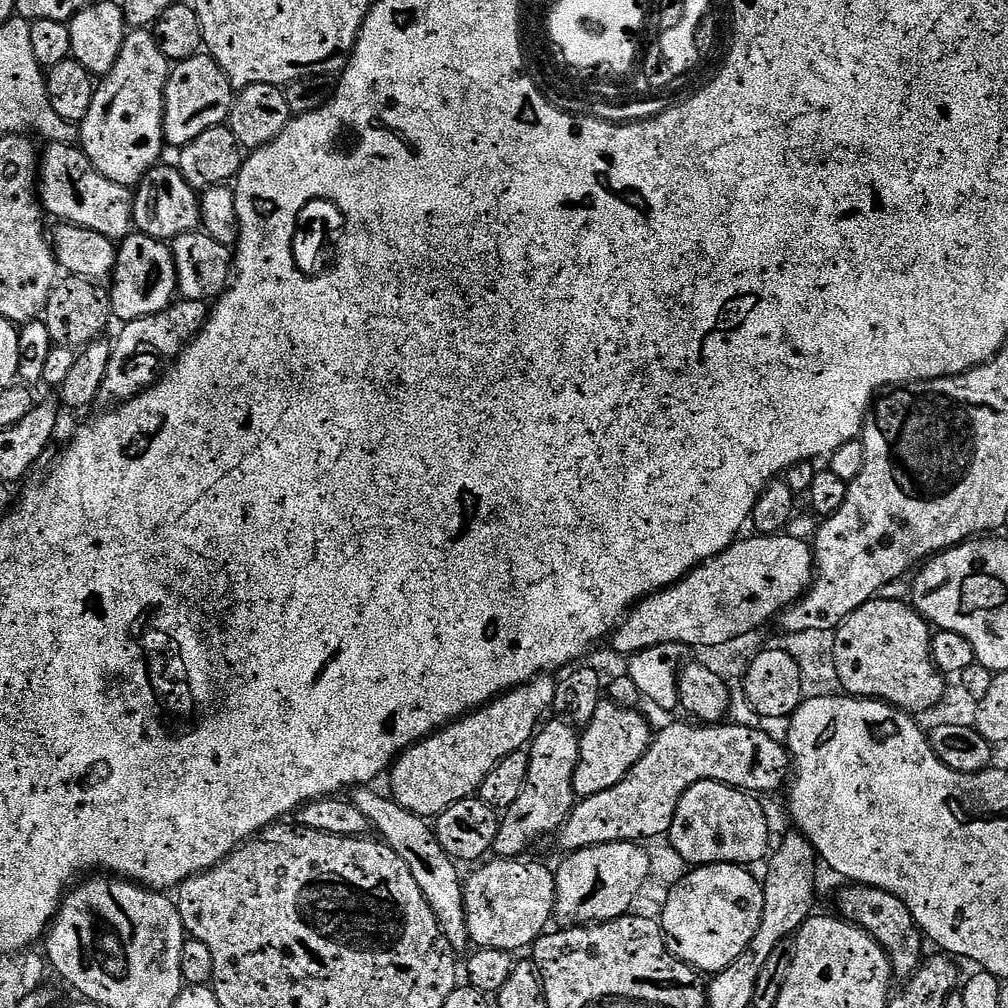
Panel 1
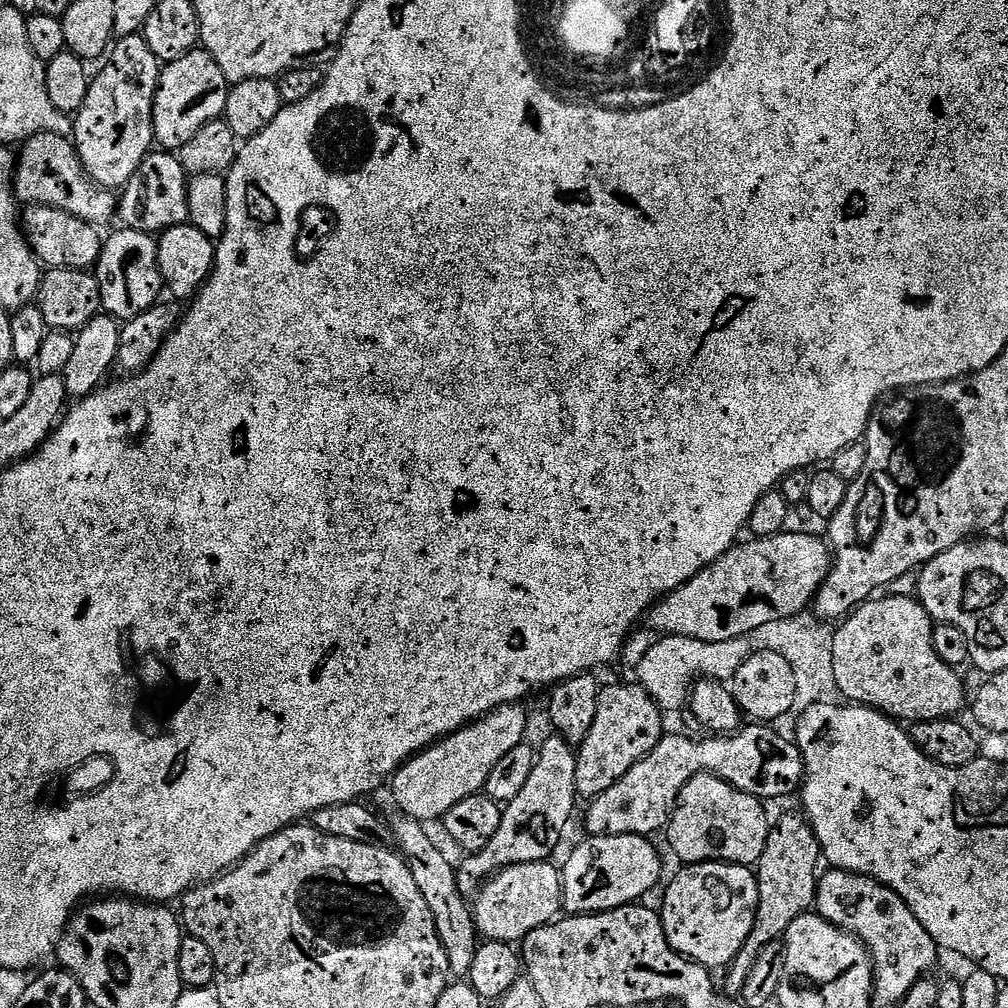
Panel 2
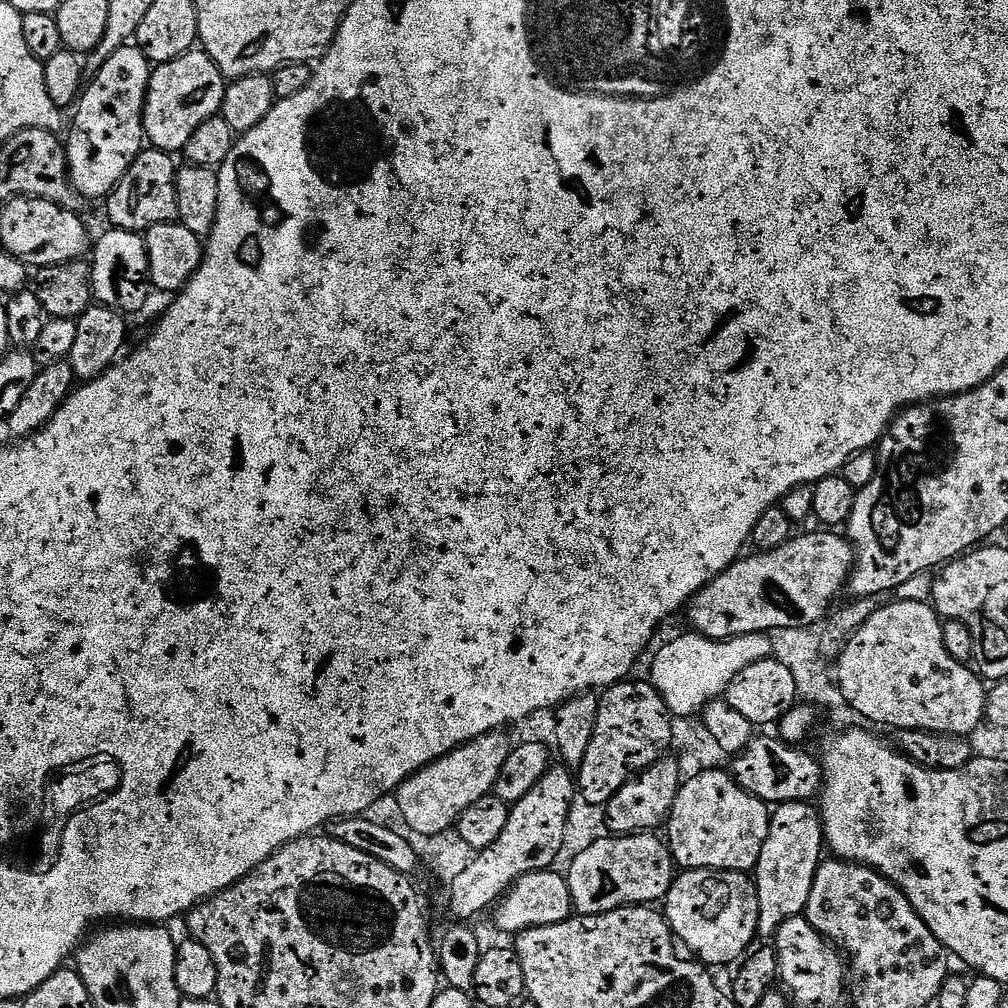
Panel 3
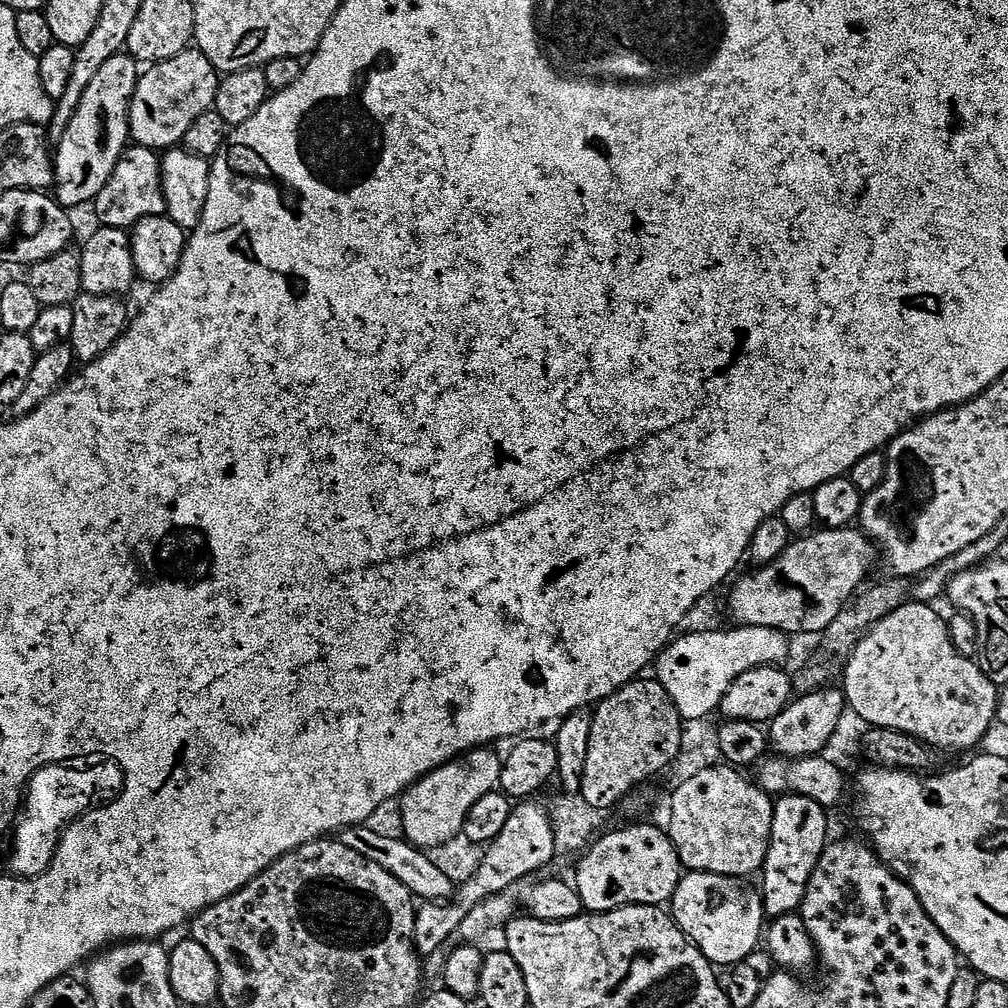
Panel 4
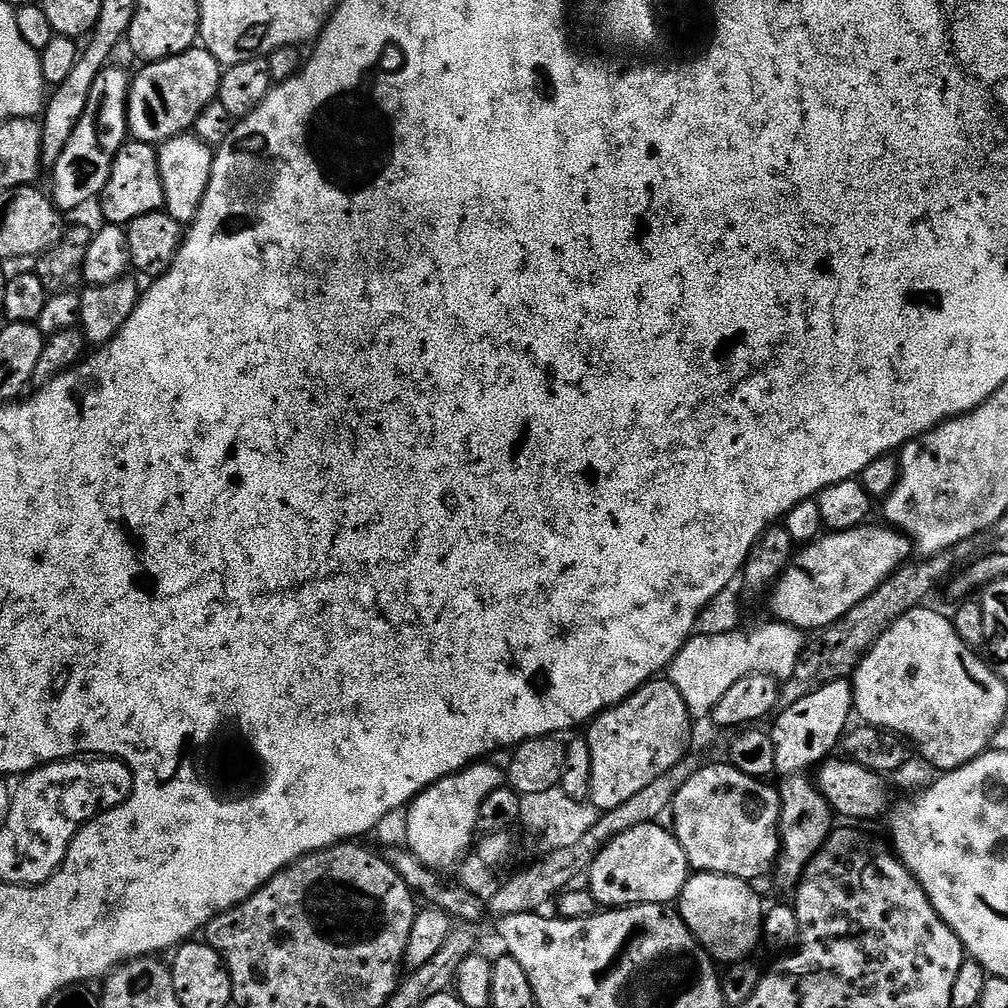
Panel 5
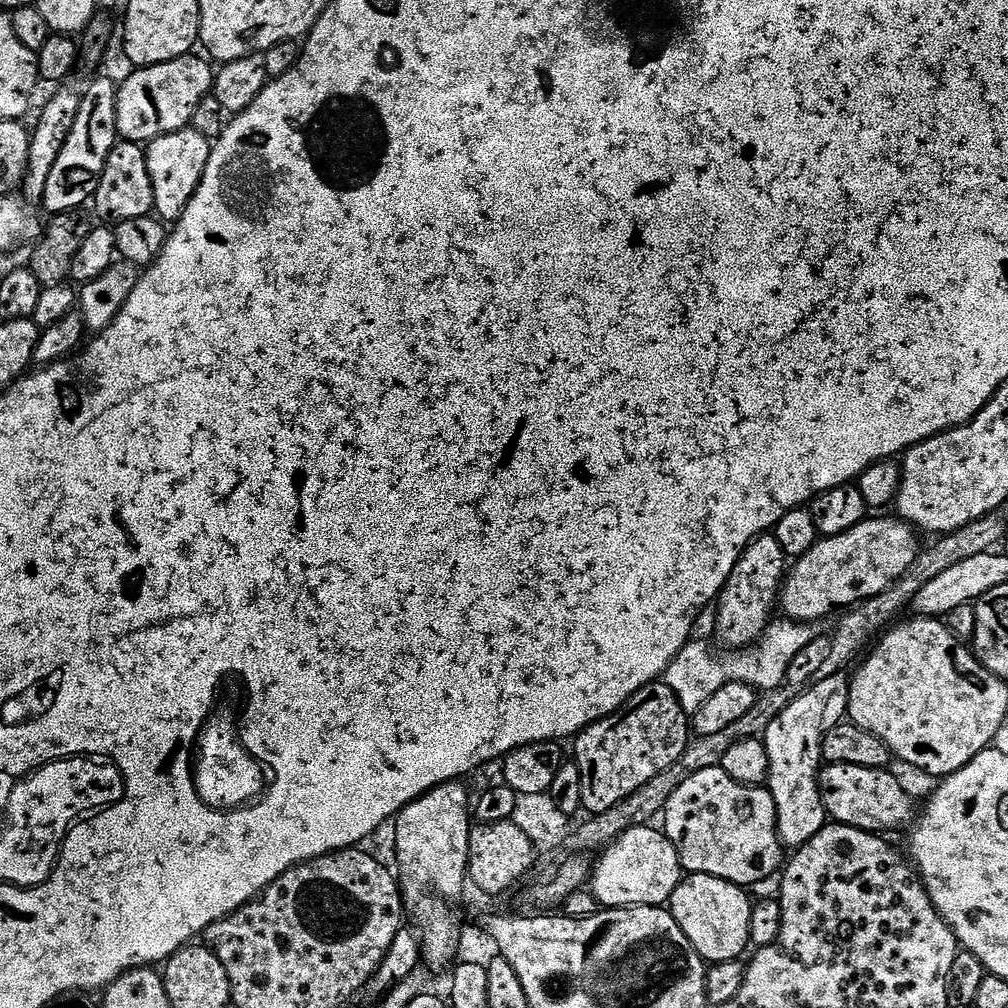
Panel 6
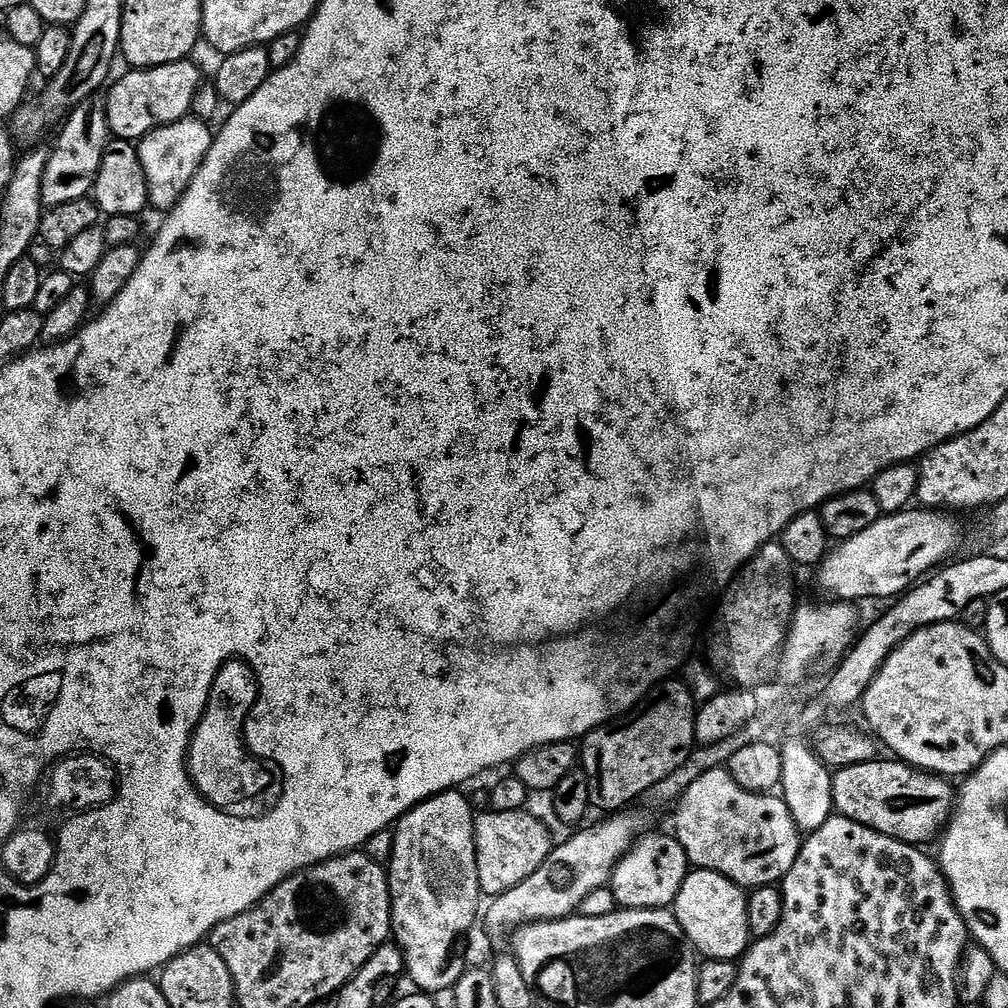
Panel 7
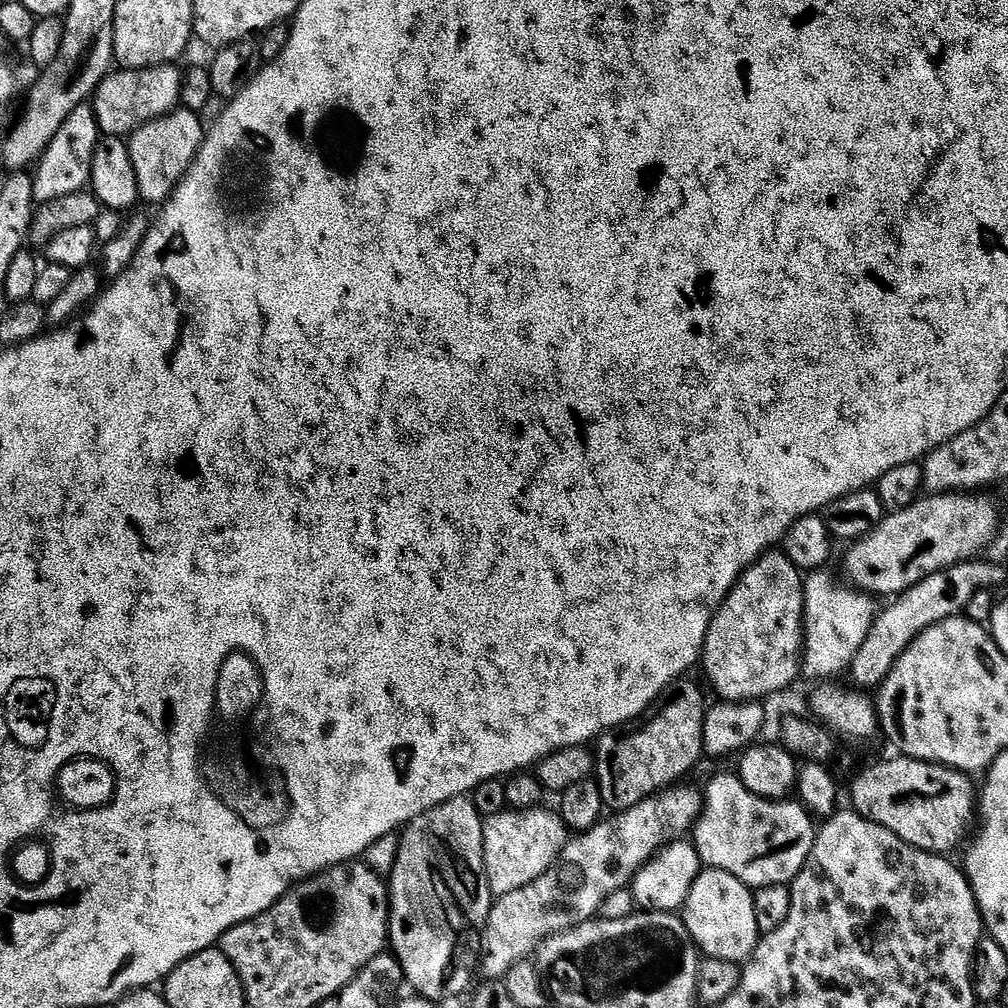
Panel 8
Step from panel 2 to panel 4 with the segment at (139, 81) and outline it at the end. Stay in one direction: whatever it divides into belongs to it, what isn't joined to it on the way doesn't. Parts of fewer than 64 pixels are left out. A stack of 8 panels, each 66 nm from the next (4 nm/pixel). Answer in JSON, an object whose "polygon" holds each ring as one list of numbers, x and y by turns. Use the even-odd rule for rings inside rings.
{"polygon":[[119,54,103,63,82,95,77,113,74,114,65,136,55,145,54,164,64,164,64,160,68,160,68,172,72,172,72,168,76,168,76,172,96,172,92,180,84,180,84,176,76,176,76,180,72,180,72,176,68,176,64,184,54,185,55,199,65,206,84,204,87,200,88,203,95,201,104,185,104,176,100,176,100,172,108,172,108,168,88,168,88,164,92,164,92,160,96,160,96,164,100,164,100,160,108,160,108,164,112,164,112,160,118,162,116,148,108,148,112,156,104,156,104,148,100,148,100,144,104,144,104,140,108,140,108,144,120,144,120,136,130,136,128,115,136,83,140,81,142,72,141,69,136,69,135,62,126,55]]}

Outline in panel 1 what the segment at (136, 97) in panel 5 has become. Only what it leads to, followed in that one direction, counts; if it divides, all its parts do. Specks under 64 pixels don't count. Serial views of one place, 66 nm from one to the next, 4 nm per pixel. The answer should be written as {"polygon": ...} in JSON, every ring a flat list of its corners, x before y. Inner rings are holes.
{"polygon":[[197,54,179,61,169,71,164,91,164,139,173,149,185,148,198,134,219,128,232,113,234,89,218,62,207,54]]}

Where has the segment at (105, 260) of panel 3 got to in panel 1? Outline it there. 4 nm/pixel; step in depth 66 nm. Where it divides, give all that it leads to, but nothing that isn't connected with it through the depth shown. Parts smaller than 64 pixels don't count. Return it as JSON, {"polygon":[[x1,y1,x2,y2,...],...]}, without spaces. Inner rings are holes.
{"polygon":[[133,232,117,247,111,284,112,315,120,320,119,323,125,324,171,307,178,294,177,270,171,247,165,241]]}

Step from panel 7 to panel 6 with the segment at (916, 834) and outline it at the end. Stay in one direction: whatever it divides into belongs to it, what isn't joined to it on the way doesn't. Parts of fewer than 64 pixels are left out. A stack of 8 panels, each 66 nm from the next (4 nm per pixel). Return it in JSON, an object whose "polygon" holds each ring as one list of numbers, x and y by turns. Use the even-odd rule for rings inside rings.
{"polygon":[[828,764,821,767,820,796,829,817,837,824,877,834,883,833,883,828,896,828,904,823,907,825,913,819,912,796,900,785,899,778,890,773,883,768,863,768,849,764]]}

